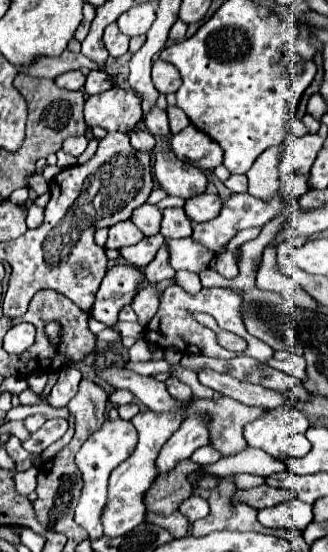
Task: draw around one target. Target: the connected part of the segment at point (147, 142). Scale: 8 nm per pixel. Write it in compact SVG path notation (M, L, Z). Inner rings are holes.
M143 128L133 130L129 136L131 136L131 146L133 146L135 150L151 152L151 150L155 148L155 138L153 138L153 134L149 134L149 132L143 130Z

